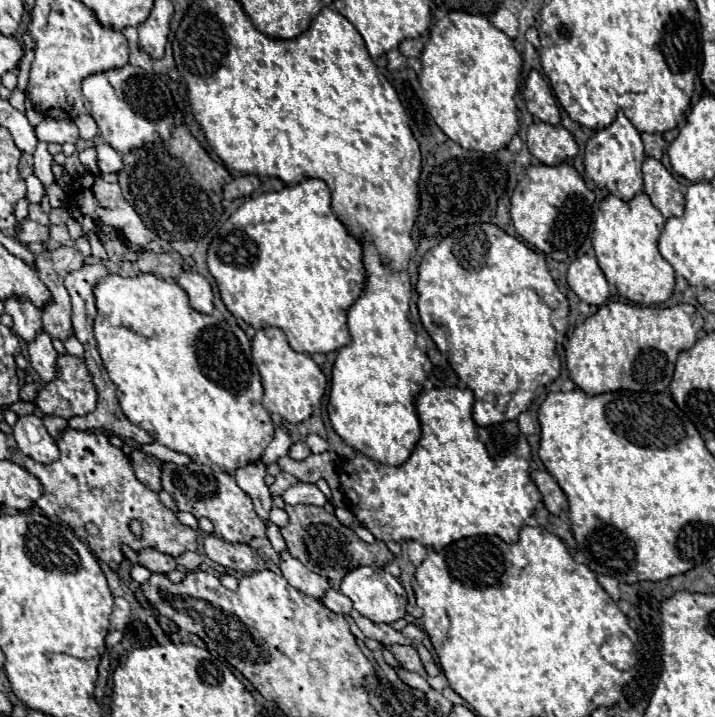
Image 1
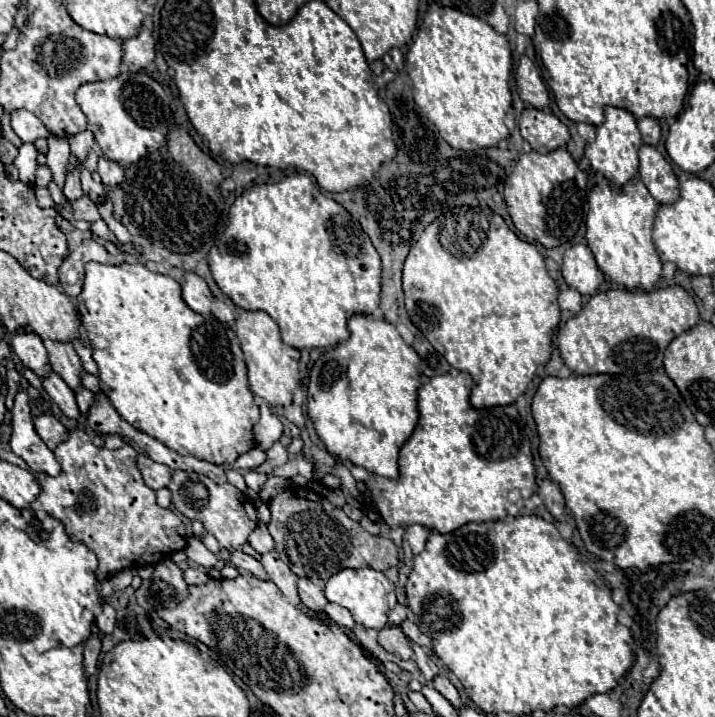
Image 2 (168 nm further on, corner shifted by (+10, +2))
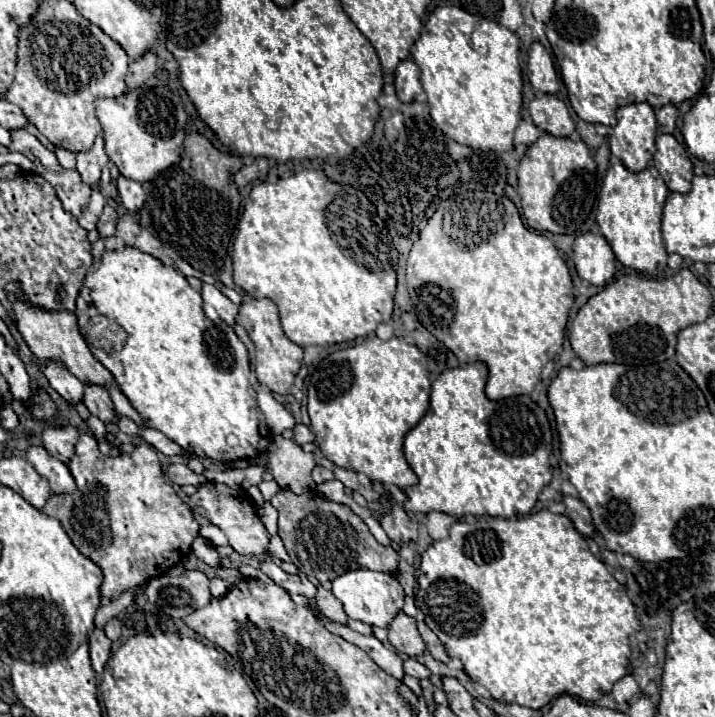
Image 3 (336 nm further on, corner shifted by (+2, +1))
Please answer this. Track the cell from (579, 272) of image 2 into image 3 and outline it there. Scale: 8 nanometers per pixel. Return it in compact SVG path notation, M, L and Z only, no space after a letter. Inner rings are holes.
M579 235L573 243L573 261L579 277L589 285L601 287L613 279L615 255L603 235Z

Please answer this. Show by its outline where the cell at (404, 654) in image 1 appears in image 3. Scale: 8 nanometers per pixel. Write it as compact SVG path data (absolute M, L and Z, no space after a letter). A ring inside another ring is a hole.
M399 613L387 627L389 631L389 643L409 657L419 657L425 653L425 643L415 627L415 619L411 619L405 613Z

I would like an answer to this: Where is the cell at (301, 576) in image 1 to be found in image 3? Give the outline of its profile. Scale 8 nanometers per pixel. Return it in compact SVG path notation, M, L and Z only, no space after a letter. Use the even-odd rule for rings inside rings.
M317 587L315 603L317 603L319 611L325 613L331 621L345 623L347 615L345 615L345 611L343 611L343 605L341 605L341 601L339 601L331 591L327 591L327 589L323 589L323 587Z

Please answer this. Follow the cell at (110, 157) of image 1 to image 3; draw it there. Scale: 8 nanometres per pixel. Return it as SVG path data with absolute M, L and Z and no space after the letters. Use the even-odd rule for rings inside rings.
M119 175L115 179L115 187L117 187L121 201L129 213L135 213L137 209L141 209L141 203L145 203L145 191L137 181Z

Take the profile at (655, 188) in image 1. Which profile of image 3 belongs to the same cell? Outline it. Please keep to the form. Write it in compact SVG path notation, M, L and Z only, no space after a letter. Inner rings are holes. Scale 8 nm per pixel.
M659 135L655 139L655 155L653 155L653 167L663 177L665 185L671 193L689 193L691 177L693 177L693 165L689 161L689 155L681 143L673 135Z

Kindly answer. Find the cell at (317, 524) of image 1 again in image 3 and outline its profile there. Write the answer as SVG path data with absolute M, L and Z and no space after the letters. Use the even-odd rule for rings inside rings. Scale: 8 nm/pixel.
M281 489L271 499L271 505L279 511L279 537L283 539L291 561L307 577L315 577L317 571L321 571L329 581L333 581L335 577L353 569L393 573L399 565L399 553L393 547L383 547L377 543L365 521L343 503L323 499L311 491L295 495L289 489Z

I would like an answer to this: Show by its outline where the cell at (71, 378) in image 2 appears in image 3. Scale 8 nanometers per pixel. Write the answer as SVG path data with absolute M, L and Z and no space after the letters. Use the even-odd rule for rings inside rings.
M85 383L83 405L91 411L91 415L97 415L101 421L115 421L115 407L111 403L109 391L103 385Z

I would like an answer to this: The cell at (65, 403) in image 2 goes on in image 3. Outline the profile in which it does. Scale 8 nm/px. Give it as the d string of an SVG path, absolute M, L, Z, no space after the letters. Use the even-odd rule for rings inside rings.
M91 415L85 423L87 423L87 427L93 431L93 435L95 435L97 439L103 439L103 437L105 437L105 423L103 423L99 417Z

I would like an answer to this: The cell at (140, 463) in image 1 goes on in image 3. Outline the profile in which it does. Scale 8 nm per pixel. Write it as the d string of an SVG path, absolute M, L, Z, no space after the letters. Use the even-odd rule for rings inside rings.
M171 463L165 473L167 473L169 481L175 483L175 485L199 485L199 483L207 481L205 473L197 475L187 465L183 465L183 463Z

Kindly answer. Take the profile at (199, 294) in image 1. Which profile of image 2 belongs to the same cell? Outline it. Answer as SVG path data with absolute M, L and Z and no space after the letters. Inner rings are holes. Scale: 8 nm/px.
M185 272L185 284L183 284L183 300L185 304L195 310L201 316L209 316L211 314L211 304L213 304L213 294L207 286L207 282L193 274L193 272Z

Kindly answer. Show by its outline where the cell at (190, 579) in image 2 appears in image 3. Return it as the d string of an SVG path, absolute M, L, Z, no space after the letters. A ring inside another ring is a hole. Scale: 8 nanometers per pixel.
M219 577L209 579L209 591L213 597L221 597L221 595L225 595L225 591L229 591L229 583L219 579Z

